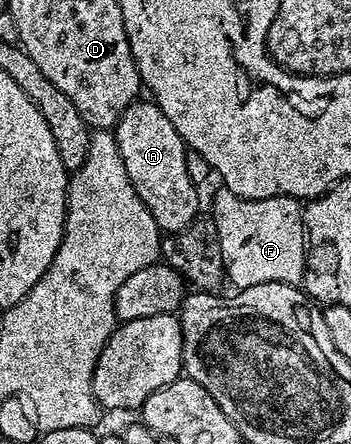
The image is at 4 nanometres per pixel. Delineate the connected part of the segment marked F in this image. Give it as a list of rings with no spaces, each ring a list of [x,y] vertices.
[[[216,188],[210,216],[221,243],[223,271],[236,290],[257,283],[299,285],[307,266],[307,243],[303,228],[303,205],[294,197],[241,199],[233,191]]]

